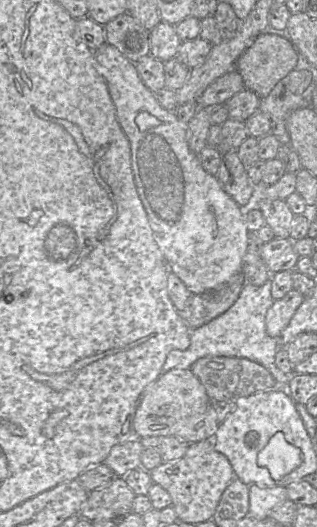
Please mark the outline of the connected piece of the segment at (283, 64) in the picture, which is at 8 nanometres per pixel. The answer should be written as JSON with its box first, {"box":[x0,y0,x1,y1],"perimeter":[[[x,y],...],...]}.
{"box":[235,31,297,98],"perimeter":[[[268,31],[262,32],[238,58],[235,69],[242,76],[246,89],[259,98],[267,96],[276,84],[297,64],[297,52],[291,40]]]}

